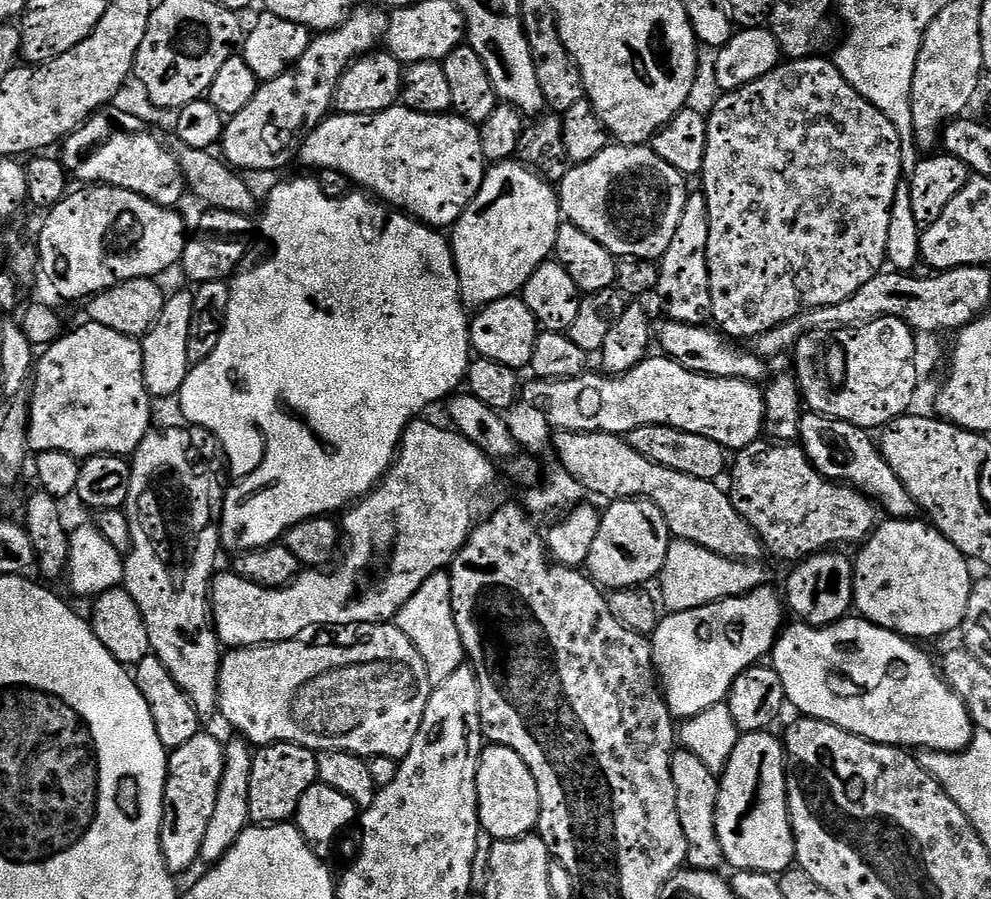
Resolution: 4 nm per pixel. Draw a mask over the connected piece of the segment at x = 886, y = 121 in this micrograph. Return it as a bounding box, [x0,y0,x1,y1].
[702,58,906,342]

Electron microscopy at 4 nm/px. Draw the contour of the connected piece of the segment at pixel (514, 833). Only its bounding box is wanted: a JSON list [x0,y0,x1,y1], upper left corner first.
[476,744,540,841]

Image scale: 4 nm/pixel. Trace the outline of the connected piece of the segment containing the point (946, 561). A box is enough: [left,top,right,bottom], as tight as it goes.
[852,518,974,642]

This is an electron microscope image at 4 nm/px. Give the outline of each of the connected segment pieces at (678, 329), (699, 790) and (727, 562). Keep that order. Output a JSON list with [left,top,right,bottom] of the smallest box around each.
[[654,319,765,382],[670,750,725,872],[658,539,769,612]]

